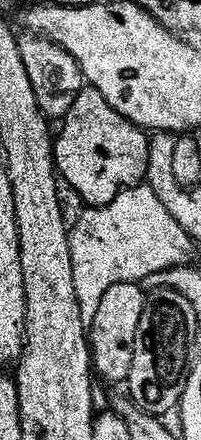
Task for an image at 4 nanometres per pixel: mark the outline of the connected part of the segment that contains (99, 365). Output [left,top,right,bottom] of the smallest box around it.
[88,283,147,385]

